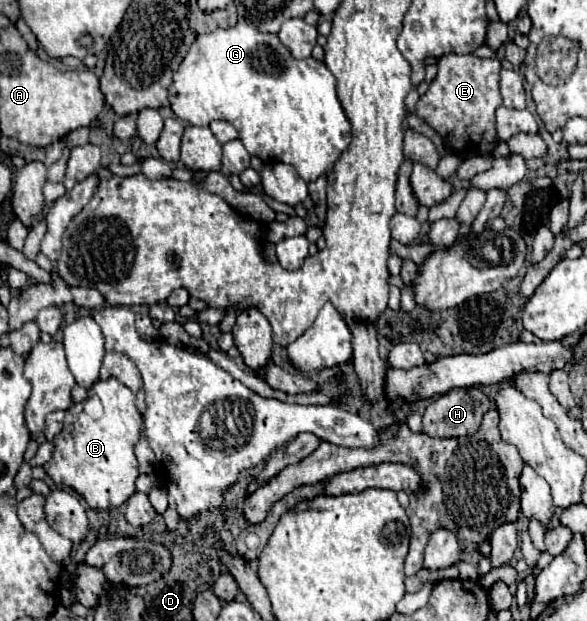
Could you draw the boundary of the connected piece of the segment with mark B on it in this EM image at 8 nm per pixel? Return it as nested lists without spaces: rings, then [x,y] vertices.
[[[115,376],[93,384],[93,394],[101,398],[103,416],[93,420],[83,412],[83,402],[73,404],[65,412],[63,430],[53,438],[53,456],[43,468],[57,486],[73,488],[91,508],[119,508],[135,494],[139,472],[133,448],[141,438],[143,418],[135,406],[135,394]]]

